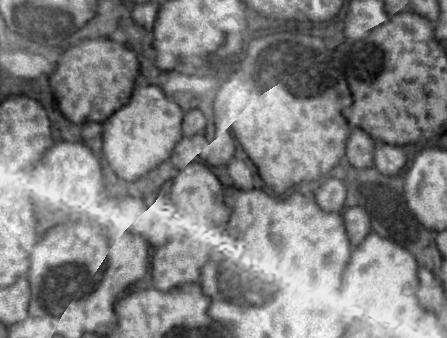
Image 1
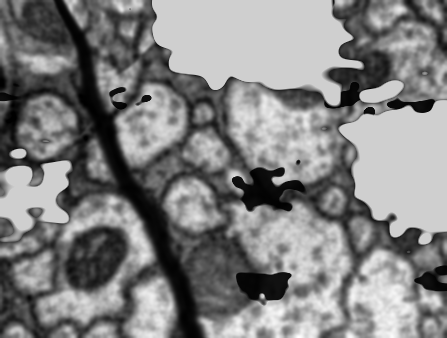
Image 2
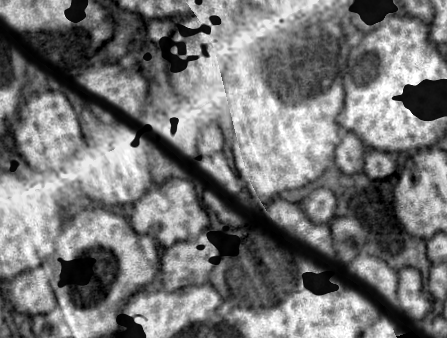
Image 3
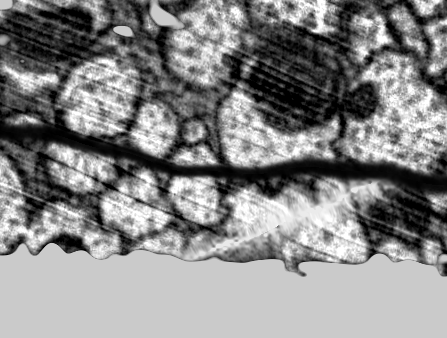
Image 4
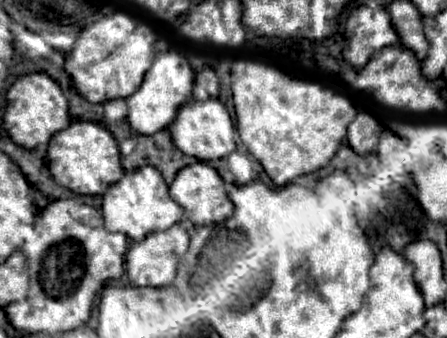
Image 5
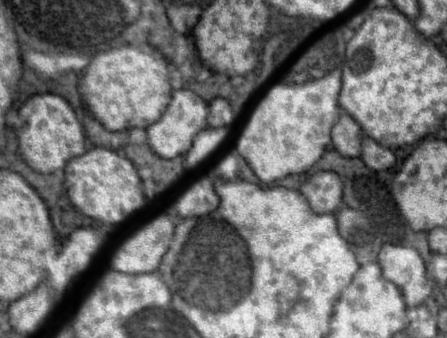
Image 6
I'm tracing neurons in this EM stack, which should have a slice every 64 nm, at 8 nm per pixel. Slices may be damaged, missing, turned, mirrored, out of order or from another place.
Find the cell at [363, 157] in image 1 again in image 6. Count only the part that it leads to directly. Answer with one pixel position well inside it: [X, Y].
[346, 137]

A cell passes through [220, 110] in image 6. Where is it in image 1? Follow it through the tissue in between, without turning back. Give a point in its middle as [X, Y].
[194, 123]

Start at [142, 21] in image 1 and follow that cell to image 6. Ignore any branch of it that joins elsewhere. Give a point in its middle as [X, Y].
[185, 17]

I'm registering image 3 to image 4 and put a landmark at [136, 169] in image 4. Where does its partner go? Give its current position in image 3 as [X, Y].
[171, 176]

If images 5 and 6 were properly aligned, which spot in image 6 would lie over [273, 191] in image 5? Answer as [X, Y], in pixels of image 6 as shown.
[260, 192]

